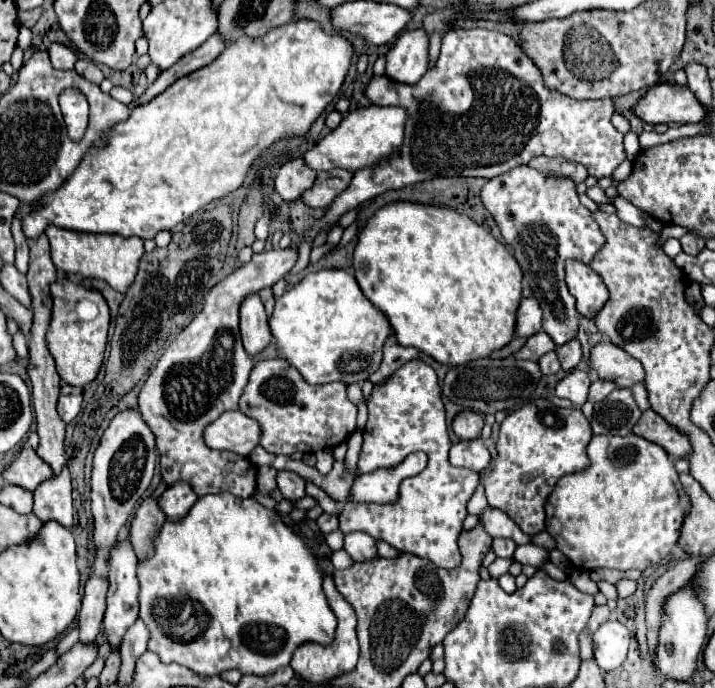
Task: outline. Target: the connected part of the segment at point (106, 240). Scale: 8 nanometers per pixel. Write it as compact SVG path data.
M49 227L45 235L49 237L49 243L51 243L51 259L59 271L63 271L65 275L103 279L119 293L127 293L127 289L131 287L137 275L139 259L145 253L143 239L139 237L123 239L117 235L95 235L95 233L85 235L85 233L73 233L67 229L57 229L57 227Z

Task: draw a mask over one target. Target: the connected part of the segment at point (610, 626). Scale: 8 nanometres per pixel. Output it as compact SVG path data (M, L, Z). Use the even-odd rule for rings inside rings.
M605 621L595 633L593 633L593 653L595 661L603 671L617 669L629 649L629 631L619 621Z

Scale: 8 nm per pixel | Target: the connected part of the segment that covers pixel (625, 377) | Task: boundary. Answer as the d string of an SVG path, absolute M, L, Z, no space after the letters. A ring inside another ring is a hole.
M601 341L593 347L591 369L601 379L613 381L619 387L633 387L637 383L643 383L645 379L645 369L641 361L637 361L611 341Z

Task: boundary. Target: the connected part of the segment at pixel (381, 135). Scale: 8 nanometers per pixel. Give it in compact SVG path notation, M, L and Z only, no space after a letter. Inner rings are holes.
M369 105L363 109L355 109L343 117L337 129L327 133L311 151L303 155L303 161L313 171L329 171L335 167L357 171L369 165L375 165L377 159L389 157L389 153L397 151L403 141L405 129L405 109L401 107L377 107Z

